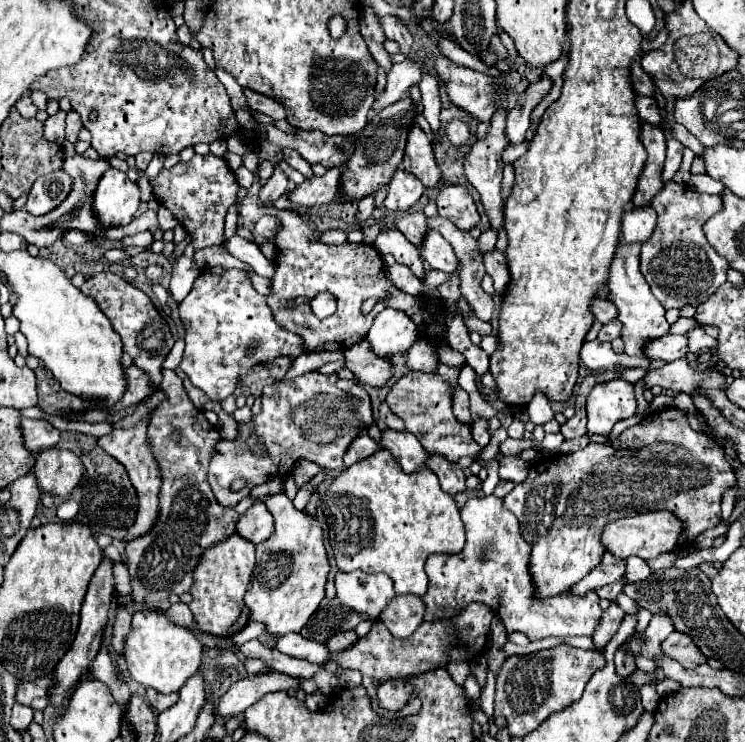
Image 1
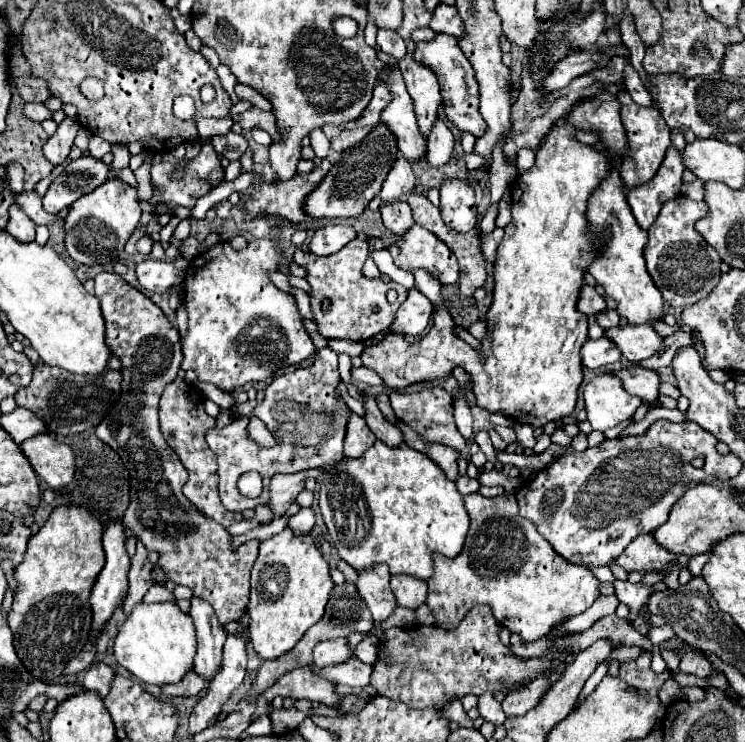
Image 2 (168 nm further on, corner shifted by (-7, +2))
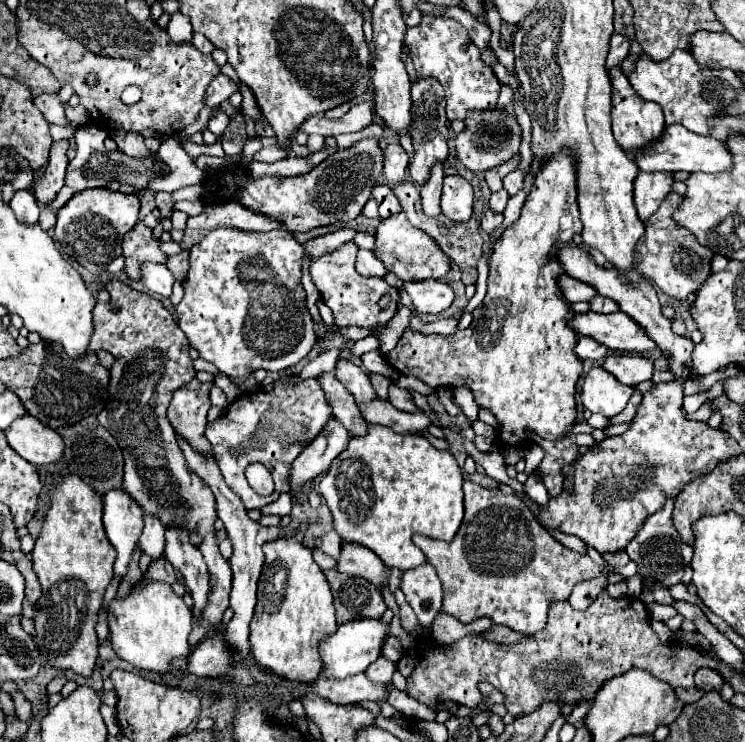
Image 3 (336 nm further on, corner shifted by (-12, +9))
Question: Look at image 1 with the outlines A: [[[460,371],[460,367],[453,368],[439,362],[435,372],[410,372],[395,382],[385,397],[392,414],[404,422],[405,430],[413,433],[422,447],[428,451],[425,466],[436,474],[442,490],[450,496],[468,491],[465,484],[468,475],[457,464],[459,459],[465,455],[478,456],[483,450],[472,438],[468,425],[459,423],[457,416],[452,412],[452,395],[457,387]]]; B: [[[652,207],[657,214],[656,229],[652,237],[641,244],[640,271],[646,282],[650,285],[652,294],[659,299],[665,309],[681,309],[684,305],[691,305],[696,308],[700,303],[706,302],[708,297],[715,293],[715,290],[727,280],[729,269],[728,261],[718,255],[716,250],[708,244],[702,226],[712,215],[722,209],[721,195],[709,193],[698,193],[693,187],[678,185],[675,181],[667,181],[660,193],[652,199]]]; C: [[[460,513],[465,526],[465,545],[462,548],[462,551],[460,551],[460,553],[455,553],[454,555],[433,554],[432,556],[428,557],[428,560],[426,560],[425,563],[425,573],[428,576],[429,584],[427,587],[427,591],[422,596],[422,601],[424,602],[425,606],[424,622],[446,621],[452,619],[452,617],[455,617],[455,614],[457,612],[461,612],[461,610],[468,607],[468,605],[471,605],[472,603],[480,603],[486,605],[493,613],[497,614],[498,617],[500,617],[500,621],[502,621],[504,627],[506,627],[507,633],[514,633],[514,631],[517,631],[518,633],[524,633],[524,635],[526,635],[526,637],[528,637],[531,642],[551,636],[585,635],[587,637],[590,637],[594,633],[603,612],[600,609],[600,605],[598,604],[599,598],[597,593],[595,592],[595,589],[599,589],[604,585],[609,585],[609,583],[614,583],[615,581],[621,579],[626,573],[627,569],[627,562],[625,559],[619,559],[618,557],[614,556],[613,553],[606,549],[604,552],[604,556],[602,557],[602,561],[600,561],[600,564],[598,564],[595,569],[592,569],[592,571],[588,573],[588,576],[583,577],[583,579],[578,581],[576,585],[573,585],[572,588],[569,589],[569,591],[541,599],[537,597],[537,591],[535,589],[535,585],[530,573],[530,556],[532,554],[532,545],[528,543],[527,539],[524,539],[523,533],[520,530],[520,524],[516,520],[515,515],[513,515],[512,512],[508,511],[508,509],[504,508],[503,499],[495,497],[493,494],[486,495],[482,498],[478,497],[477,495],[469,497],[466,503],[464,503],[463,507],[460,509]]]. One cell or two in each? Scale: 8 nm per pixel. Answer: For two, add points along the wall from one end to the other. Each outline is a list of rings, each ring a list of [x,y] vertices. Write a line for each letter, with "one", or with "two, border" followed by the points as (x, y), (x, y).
A: two, border (429, 454), (431, 452), (439, 452), (449, 460), (456, 462)
B: one
C: two, border (594, 590), (590, 589), (585, 593), (567, 591)

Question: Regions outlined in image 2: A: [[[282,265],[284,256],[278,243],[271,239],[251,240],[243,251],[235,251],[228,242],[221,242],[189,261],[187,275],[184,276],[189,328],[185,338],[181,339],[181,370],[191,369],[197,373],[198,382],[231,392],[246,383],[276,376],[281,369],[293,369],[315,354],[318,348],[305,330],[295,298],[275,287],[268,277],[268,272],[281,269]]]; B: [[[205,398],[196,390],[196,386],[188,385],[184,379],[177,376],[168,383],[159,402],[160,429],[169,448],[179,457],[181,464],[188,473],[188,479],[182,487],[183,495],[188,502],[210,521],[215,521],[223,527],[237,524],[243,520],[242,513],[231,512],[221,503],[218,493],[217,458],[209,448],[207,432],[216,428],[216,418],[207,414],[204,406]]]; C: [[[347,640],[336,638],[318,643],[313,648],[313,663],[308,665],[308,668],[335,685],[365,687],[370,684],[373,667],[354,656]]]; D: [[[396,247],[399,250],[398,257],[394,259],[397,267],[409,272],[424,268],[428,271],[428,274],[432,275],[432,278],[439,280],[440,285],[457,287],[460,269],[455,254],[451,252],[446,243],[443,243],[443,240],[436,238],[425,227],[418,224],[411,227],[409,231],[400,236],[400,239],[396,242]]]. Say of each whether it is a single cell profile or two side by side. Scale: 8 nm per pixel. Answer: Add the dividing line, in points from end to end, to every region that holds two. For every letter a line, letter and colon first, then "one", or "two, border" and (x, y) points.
A: one
B: one
C: two, border (353, 656), (351, 655), (345, 661), (336, 662), (333, 665), (317, 666), (312, 663)
D: one

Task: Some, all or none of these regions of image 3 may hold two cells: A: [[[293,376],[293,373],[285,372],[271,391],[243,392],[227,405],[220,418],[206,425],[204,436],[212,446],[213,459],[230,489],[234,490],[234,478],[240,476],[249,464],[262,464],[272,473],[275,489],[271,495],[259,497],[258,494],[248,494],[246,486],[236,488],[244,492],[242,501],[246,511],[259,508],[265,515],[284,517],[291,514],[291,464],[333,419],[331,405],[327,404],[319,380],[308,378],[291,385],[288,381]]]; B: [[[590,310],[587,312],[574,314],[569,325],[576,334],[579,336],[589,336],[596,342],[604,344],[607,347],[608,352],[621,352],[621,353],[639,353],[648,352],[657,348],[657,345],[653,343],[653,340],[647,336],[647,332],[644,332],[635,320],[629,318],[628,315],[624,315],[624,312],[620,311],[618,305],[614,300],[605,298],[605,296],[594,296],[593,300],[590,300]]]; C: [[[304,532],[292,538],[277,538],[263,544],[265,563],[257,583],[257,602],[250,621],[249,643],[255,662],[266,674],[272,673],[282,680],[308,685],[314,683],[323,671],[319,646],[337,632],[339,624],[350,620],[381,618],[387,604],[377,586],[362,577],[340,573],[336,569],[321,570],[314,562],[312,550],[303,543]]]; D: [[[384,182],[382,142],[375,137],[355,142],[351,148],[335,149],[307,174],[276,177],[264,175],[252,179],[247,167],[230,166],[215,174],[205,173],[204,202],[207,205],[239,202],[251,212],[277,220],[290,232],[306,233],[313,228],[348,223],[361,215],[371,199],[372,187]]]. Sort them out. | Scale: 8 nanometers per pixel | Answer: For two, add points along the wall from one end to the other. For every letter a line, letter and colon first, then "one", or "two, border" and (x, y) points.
A: two, border (290, 493), (282, 493), (274, 501), (267, 503), (261, 509)
B: two, border (590, 310), (601, 313), (619, 311)
C: two, border (323, 571), (325, 580), (330, 588), (334, 618), (338, 625)
D: one

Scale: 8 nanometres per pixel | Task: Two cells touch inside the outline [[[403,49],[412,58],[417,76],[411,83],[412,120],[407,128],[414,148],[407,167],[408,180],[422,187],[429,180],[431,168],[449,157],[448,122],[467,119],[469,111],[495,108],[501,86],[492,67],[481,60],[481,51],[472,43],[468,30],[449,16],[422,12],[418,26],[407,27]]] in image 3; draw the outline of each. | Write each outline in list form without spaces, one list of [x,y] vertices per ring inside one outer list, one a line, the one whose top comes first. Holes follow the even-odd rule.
[[[422,12],[418,26],[407,27],[403,40],[412,58],[417,79],[434,78],[445,92],[447,121],[467,119],[469,111],[487,111],[495,108],[500,94],[500,81],[492,67],[481,60],[481,51],[472,43],[468,30],[449,16],[429,15]]]
[[[434,78],[415,79],[411,83],[411,116],[408,136],[412,138],[414,154],[408,162],[408,180],[416,187],[422,187],[429,180],[431,168],[438,163],[444,163],[448,154],[449,123],[447,121],[445,92],[441,84]]]

